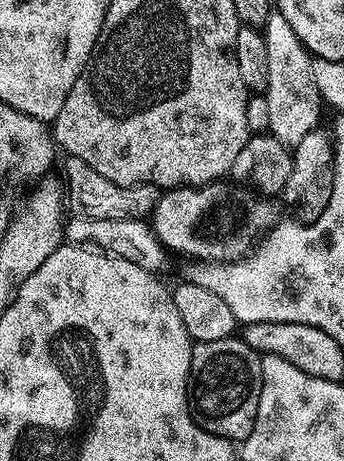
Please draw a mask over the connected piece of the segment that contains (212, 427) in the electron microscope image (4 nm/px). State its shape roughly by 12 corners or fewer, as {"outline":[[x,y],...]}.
{"outline":[[243,338],[196,343],[188,397],[202,429],[250,437],[261,356]]}

